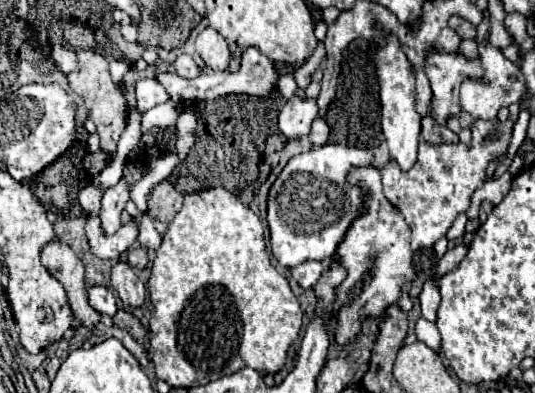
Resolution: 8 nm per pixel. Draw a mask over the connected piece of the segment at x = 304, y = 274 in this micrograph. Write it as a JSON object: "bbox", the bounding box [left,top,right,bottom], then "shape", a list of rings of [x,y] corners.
{"bbox":[290,262,326,288],"shape":[[[304,262],[300,266],[290,268],[290,274],[302,288],[312,288],[318,282],[318,278],[322,276],[324,266],[326,266],[324,262]]]}

